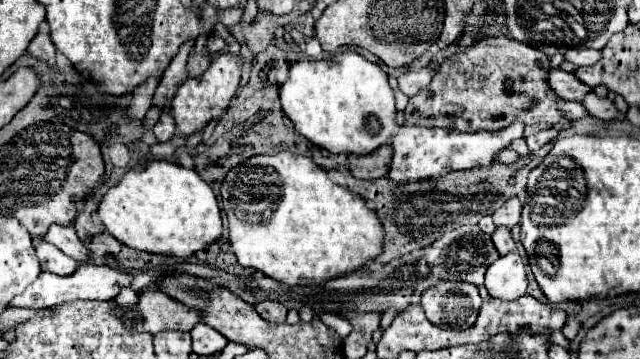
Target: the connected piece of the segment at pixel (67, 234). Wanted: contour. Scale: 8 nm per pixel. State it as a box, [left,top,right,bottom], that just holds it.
[44,225,90,263]

